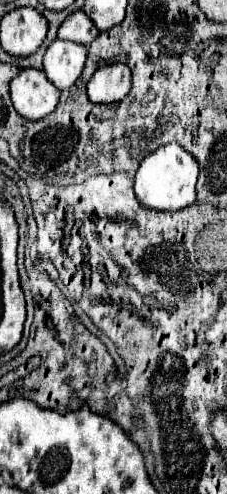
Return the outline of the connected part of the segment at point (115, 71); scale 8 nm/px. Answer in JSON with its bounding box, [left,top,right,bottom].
[87,64,131,104]

